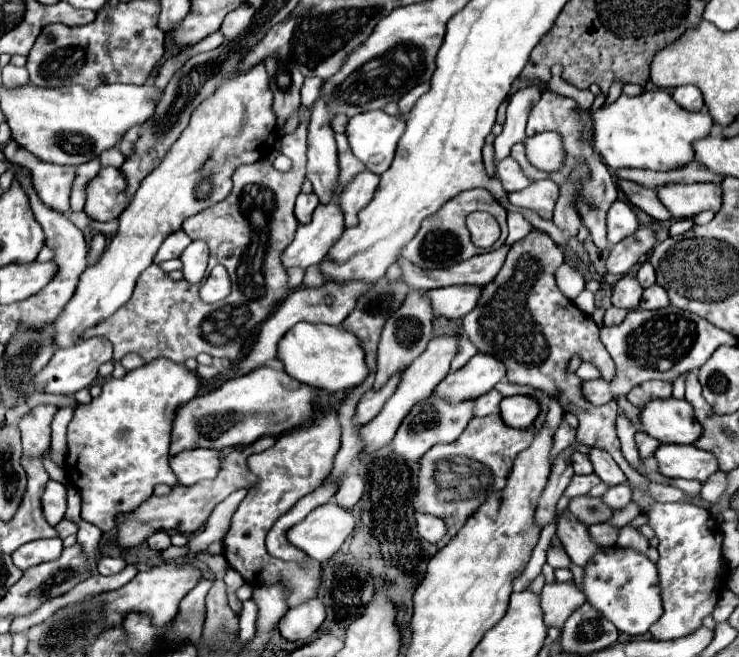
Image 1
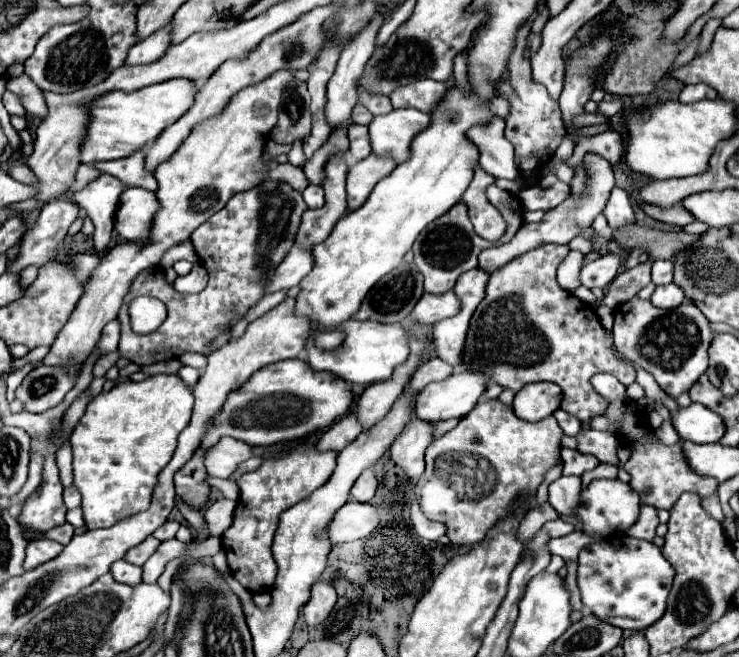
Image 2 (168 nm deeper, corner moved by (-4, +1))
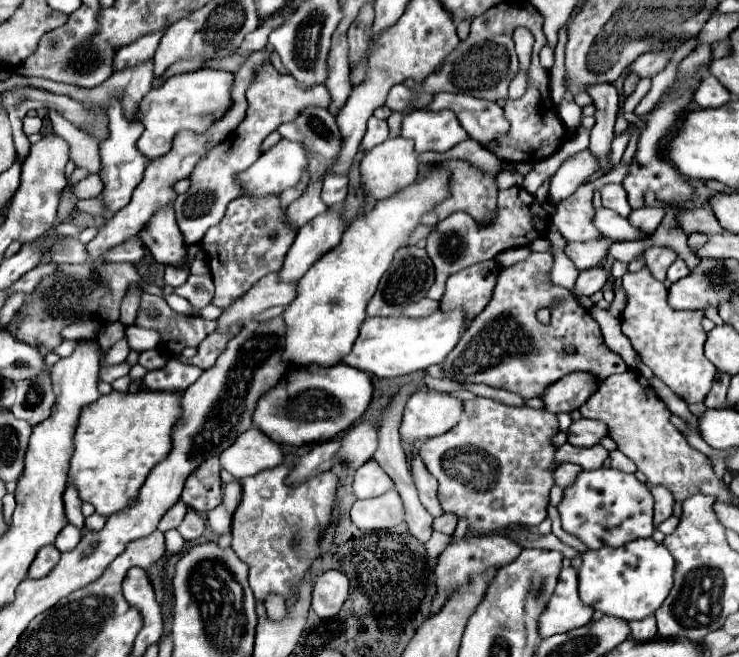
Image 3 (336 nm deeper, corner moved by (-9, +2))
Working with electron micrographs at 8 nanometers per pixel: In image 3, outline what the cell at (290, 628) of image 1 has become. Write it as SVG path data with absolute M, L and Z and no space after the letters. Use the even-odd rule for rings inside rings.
M324 571L316 577L312 589L312 611L322 617L334 617L348 599L348 577L340 571Z

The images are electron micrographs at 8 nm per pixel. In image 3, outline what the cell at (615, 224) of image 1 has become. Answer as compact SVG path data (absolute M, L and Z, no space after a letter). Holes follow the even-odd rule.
M604 185L600 189L600 193L602 193L602 205L604 207L616 211L622 217L628 217L632 213L628 197L626 197L626 191L624 191L622 185Z

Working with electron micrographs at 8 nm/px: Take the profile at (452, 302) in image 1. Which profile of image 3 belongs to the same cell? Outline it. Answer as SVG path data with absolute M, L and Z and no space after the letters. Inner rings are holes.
M424 297L424 299L420 299L418 303L406 307L406 309L402 311L402 315L406 315L406 317L428 317L428 315L434 313L434 309L438 309L438 307L440 307L440 301L430 301L428 297Z

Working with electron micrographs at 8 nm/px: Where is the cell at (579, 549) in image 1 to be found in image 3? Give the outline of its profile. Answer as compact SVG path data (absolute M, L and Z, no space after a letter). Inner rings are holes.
M562 463L556 471L554 471L554 479L556 479L556 485L566 489L574 483L574 477L578 477L580 473L580 467L578 465L572 465L572 463Z

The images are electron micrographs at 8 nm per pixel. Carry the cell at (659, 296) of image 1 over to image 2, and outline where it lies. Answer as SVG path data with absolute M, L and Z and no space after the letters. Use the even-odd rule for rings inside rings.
M675 284L657 286L655 292L653 292L653 296L651 296L651 302L657 308L677 308L677 306L683 304L683 300L685 300L685 294Z

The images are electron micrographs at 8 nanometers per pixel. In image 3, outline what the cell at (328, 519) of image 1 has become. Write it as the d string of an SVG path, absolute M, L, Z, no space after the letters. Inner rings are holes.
M392 489L380 497L356 501L350 509L352 523L358 529L390 529L404 521L400 495Z

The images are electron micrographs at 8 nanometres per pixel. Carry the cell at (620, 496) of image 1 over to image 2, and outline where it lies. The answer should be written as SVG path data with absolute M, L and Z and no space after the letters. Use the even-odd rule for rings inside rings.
M619 478L615 480L593 480L587 488L581 490L581 502L575 508L575 518L581 522L581 528L585 534L591 536L605 536L605 538L615 538L623 536L633 522L639 518L639 508L641 500L635 490L631 490L629 484L621 482Z

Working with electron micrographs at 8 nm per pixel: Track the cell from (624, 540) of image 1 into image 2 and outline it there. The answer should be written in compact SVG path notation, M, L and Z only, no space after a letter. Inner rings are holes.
M641 506L641 516L639 516L637 524L629 530L629 536L641 538L641 540L653 540L657 526L659 526L657 508L653 508L653 506Z

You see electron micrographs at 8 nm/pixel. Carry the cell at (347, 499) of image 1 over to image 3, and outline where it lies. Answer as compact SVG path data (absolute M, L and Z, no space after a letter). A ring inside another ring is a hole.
M370 459L362 467L356 469L352 487L354 487L354 495L358 499L370 499L370 497L378 497L378 495L390 491L394 487L394 483L382 471L382 467L374 459Z

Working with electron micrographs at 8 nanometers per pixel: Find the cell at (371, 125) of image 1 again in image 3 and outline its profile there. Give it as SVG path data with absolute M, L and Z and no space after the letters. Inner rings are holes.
M416 109L416 111L410 111L408 115L404 115L402 127L400 127L400 137L412 139L416 153L424 153L424 151L440 151L442 153L442 151L452 149L456 143L468 139L466 131L460 127L454 113L450 113L450 111L434 113L428 109Z

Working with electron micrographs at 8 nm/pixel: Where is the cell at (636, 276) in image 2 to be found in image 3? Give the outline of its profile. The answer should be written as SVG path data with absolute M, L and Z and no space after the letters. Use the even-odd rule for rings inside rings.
M650 247L644 251L644 259L646 259L646 267L650 269L652 277L658 281L666 279L666 269L668 265L676 259L676 251L668 249L668 247Z

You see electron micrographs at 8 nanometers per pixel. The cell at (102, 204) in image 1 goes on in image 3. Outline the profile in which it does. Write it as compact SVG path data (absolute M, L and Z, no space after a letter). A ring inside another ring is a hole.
M172 205L162 207L154 215L150 225L146 225L146 229L142 229L142 233L138 233L138 237L142 237L142 243L150 249L150 253L154 255L154 259L158 263L164 263L164 265L182 265L184 263L186 247L184 247L182 233L174 219Z

